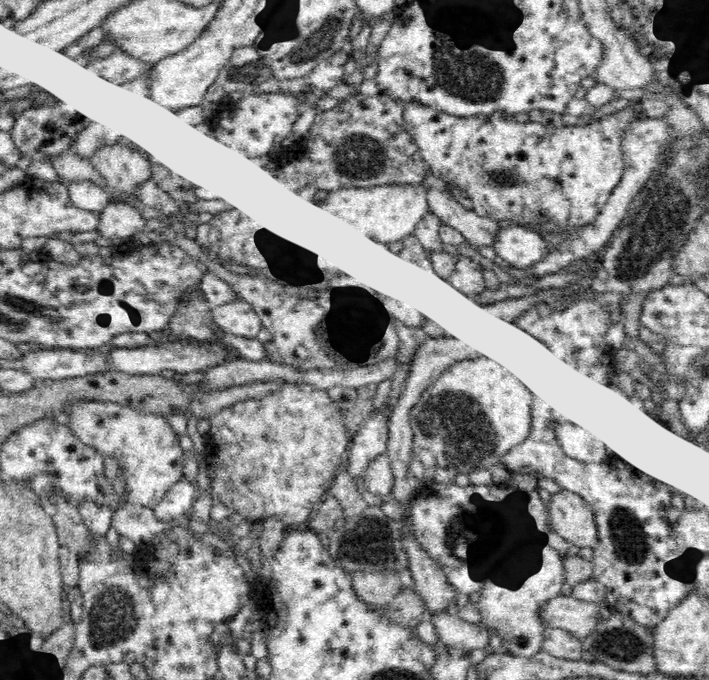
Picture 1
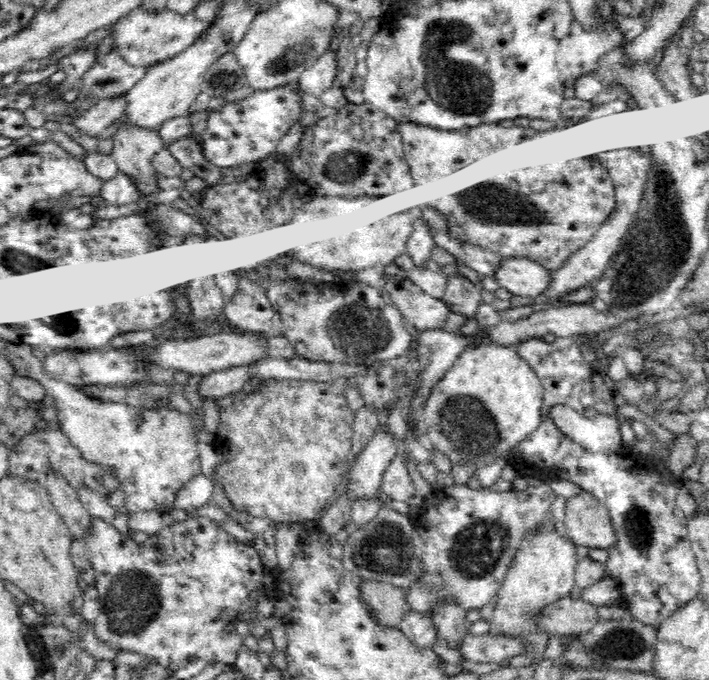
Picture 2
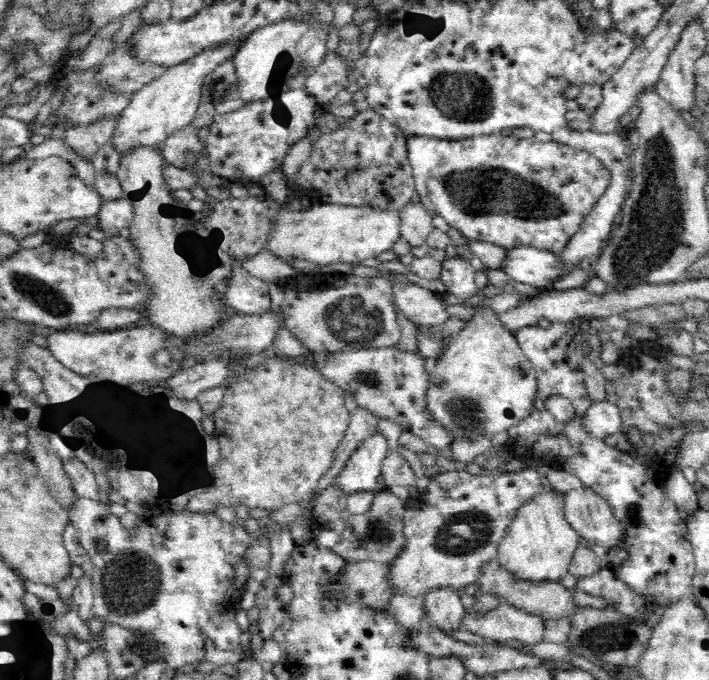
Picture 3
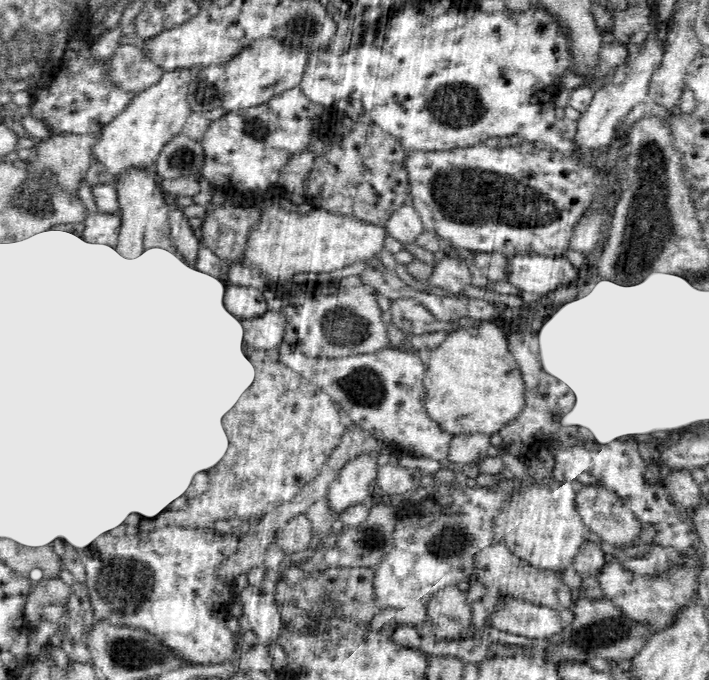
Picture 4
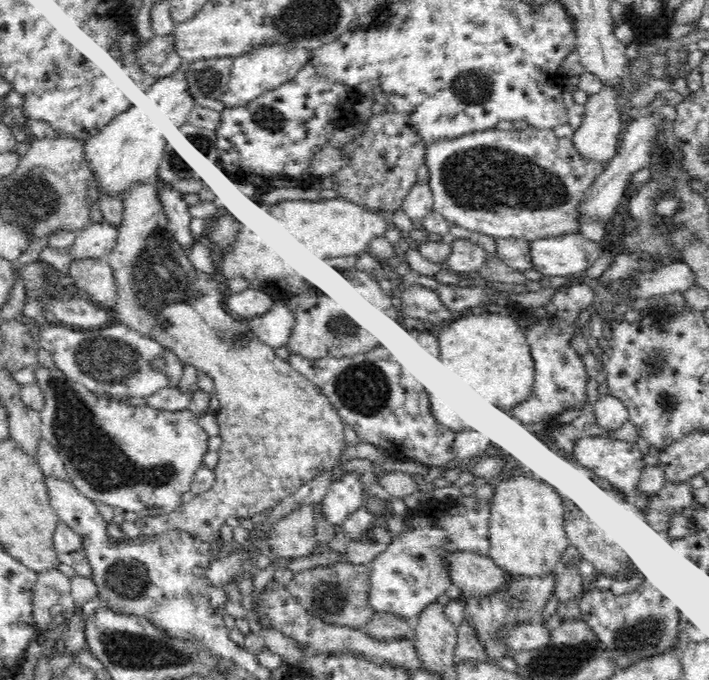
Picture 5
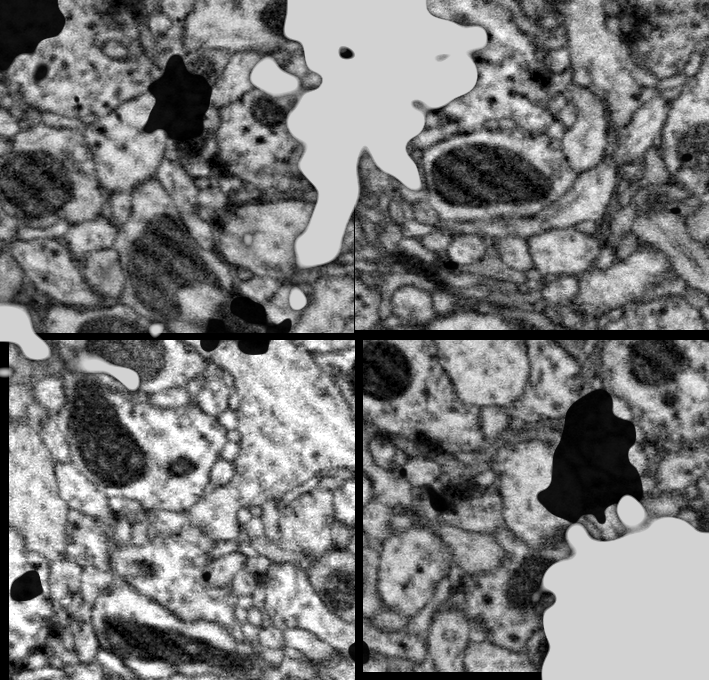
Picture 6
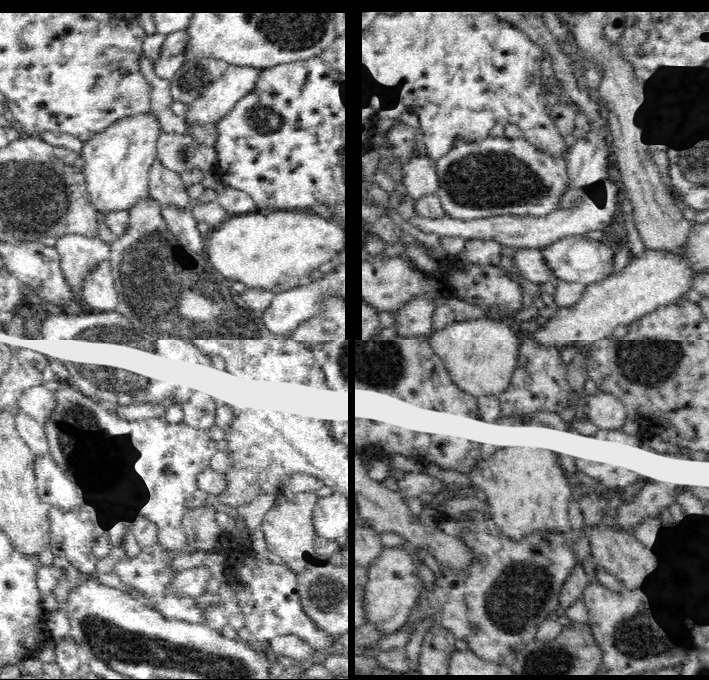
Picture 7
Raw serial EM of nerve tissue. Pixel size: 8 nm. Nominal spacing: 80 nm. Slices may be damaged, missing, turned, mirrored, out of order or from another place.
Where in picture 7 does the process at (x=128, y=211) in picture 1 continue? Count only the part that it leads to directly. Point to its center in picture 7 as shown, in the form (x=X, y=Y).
(x=80, y=256)

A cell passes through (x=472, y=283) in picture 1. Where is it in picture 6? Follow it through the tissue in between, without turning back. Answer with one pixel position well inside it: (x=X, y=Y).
(x=463, y=250)

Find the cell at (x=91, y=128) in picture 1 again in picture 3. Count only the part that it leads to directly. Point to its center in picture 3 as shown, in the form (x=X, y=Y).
(x=86, y=140)

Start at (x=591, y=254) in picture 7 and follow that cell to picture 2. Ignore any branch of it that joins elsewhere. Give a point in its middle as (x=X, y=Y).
(x=522, y=278)

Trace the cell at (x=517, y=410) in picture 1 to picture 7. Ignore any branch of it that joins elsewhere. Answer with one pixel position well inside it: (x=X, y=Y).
(x=478, y=342)

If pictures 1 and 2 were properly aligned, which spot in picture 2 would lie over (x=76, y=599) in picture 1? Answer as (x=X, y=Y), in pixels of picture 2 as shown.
(x=94, y=591)

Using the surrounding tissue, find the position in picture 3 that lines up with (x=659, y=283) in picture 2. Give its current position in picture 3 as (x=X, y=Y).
(x=654, y=265)

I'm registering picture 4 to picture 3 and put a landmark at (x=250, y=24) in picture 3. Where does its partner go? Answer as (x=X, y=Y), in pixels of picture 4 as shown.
(x=243, y=31)

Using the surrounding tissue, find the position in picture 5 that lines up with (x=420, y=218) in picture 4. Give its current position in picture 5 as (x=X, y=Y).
(x=433, y=204)

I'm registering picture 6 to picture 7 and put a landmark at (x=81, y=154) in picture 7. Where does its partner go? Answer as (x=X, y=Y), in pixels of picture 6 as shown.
(x=88, y=141)

